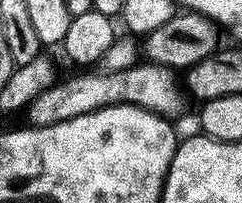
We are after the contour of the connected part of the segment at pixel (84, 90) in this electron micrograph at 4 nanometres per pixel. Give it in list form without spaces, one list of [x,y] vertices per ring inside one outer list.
[[[137,64],[128,67],[127,70],[99,72],[82,72],[79,78],[59,80],[52,88],[40,92],[36,100],[32,100],[28,107],[28,120],[30,126],[51,126],[64,120],[72,120],[76,116],[84,116],[93,110],[99,110],[105,106],[143,106],[145,110],[151,110],[154,114],[171,116],[180,114],[184,110],[183,87],[180,78],[169,66],[155,66],[153,64]]]

